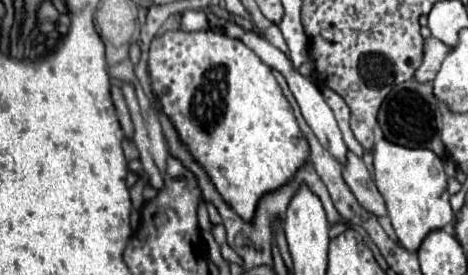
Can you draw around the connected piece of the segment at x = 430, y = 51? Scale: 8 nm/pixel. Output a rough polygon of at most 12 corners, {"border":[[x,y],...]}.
{"border":[[439,39],[425,41],[417,81],[433,81],[449,47]]}

